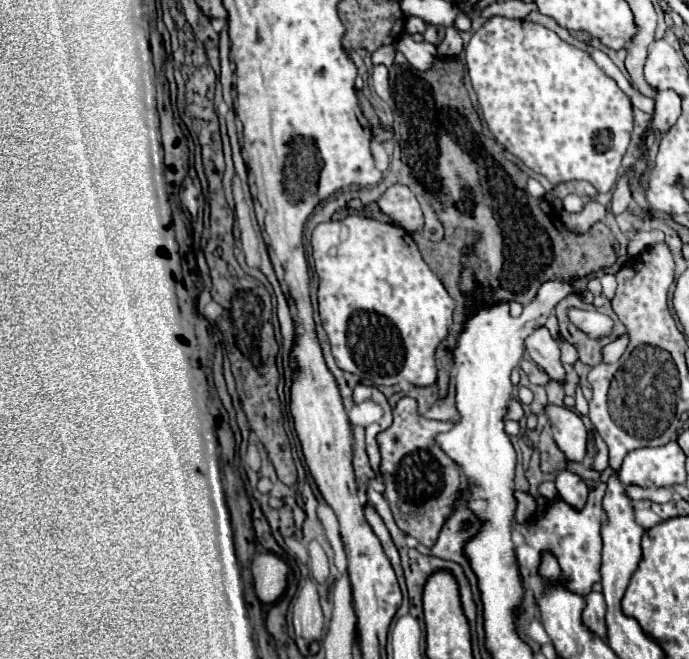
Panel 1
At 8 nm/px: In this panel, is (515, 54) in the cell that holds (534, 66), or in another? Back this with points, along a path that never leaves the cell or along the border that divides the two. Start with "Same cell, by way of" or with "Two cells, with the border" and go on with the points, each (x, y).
Same cell, by way of (531, 61)

